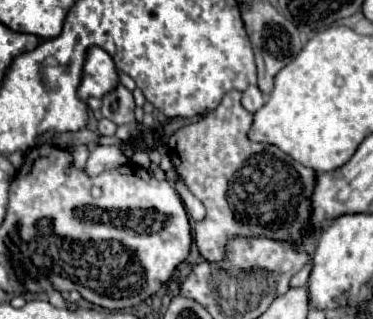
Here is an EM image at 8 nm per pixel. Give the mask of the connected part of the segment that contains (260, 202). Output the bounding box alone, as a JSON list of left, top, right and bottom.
[170,92,318,262]

